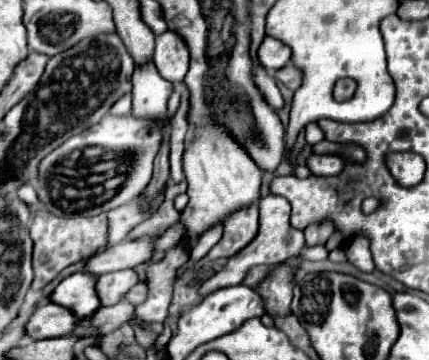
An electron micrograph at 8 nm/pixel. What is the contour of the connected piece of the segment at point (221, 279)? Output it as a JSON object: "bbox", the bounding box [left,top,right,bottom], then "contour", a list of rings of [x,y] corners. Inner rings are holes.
{"bbox":[197,193,327,301],"contour":[[[273,193],[267,195],[267,197],[263,197],[263,199],[259,201],[259,233],[257,233],[257,237],[255,237],[243,251],[239,251],[239,255],[231,257],[231,259],[227,261],[225,269],[217,271],[213,277],[205,279],[205,281],[199,285],[199,289],[197,289],[199,301],[201,301],[203,297],[207,297],[211,291],[217,291],[217,289],[223,289],[223,287],[239,285],[239,283],[245,279],[247,271],[249,271],[251,267],[255,267],[255,265],[261,265],[261,263],[265,263],[265,265],[275,265],[275,263],[277,263],[277,265],[279,265],[279,263],[283,263],[283,261],[287,261],[287,259],[293,259],[293,257],[303,257],[303,259],[311,259],[311,261],[327,259],[327,249],[325,249],[325,247],[321,247],[321,245],[307,247],[307,245],[305,245],[303,231],[291,227],[291,223],[289,223],[289,213],[291,213],[291,205],[289,205],[289,201],[287,201],[285,197],[273,195]]]}

